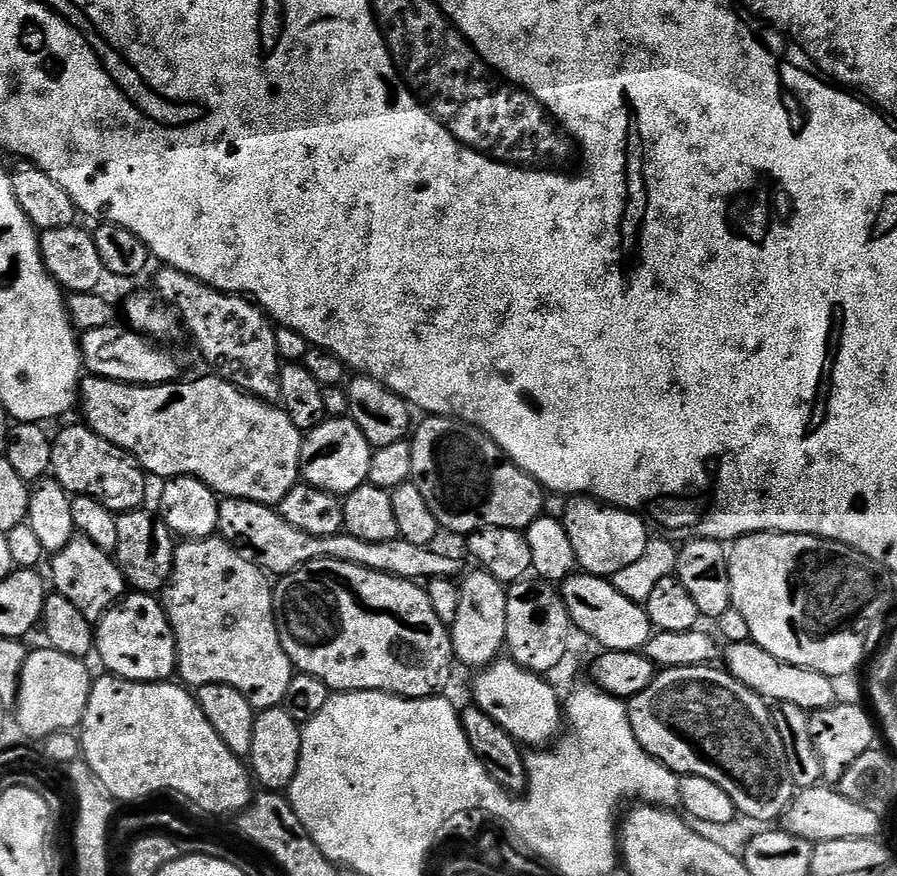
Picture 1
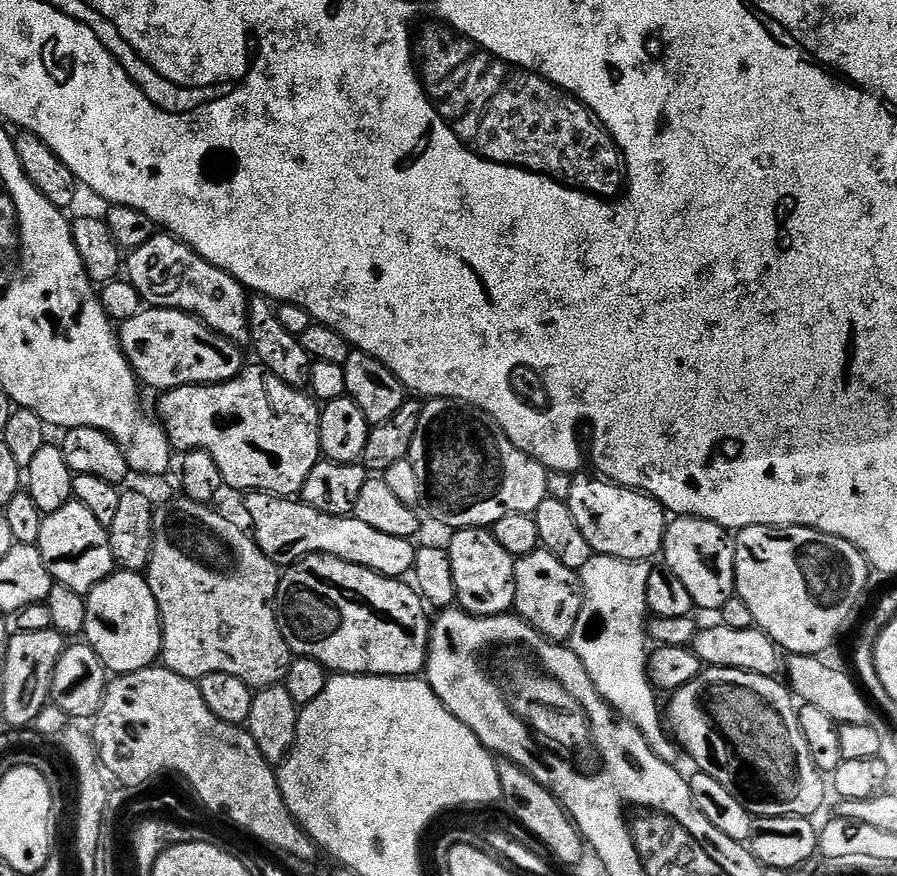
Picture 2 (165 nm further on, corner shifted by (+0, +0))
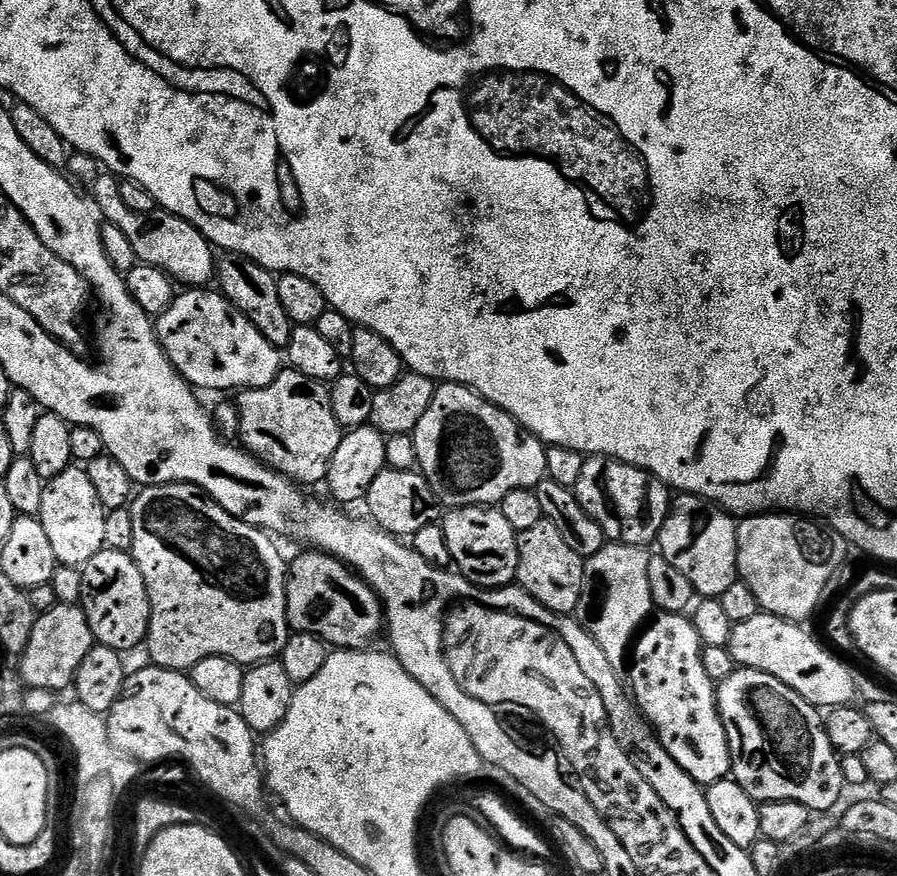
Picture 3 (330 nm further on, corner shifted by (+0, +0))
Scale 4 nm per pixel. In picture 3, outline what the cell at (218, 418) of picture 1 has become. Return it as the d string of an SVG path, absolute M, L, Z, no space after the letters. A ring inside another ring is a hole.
M282 370L278 378L270 382L270 386L243 389L234 401L240 412L238 440L247 451L297 485L305 486L304 484L316 484L319 480L320 483L327 481L330 462L334 458L334 450L338 450L342 435L342 427L334 414L329 385L314 378L306 378L306 374Z

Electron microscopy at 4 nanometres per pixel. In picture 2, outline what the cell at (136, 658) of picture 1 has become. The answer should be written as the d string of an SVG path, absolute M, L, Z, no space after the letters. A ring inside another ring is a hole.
M116 570L86 593L86 626L82 636L109 673L123 674L153 667L161 659L164 647L158 602L154 590L150 590L147 575Z

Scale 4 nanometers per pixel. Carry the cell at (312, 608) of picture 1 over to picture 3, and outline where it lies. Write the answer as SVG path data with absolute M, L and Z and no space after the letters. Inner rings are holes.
M304 550L288 568L288 626L292 632L322 637L333 649L367 649L385 627L384 605L359 574L337 556Z

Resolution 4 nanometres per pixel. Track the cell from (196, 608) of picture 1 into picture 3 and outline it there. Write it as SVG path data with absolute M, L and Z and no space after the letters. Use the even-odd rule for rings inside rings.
M149 484L135 493L130 505L134 518L134 542L131 554L136 560L138 570L142 570L142 578L146 582L146 590L150 594L150 630L146 641L148 656L158 668L168 668L171 672L191 670L202 658L221 656L234 662L251 666L264 664L267 660L275 660L286 646L290 629L288 626L288 568L284 556L276 549L277 541L263 528L255 528L230 514L217 500L201 490L197 484Z

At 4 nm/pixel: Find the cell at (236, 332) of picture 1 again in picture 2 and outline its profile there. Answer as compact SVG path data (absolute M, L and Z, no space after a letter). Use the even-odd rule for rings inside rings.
M157 234L146 242L146 246L138 246L138 250L127 253L126 279L138 290L138 294L144 299L149 308L169 308L196 316L206 326L218 334L222 334L228 340L233 340L241 346L249 343L248 339L248 302L249 289L238 283L230 274L226 274L218 266L206 262L188 244L182 243L177 236Z

